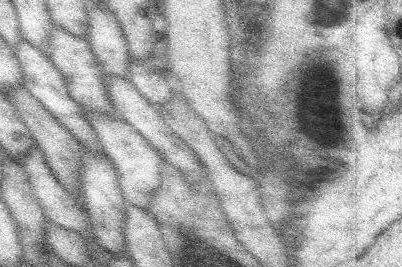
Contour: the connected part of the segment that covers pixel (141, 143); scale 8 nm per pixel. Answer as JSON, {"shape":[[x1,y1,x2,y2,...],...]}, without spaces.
{"shape":[[88,114,90,124,94,126,104,150,108,152,108,156,112,158,112,162,118,168,118,178,120,178,120,188,122,188,122,196,130,206,138,206,148,210,150,208,150,198,156,192,156,188,160,186,160,154,144,140,144,136,140,132,136,132,128,122,124,122,124,118,98,118,96,114]]}

